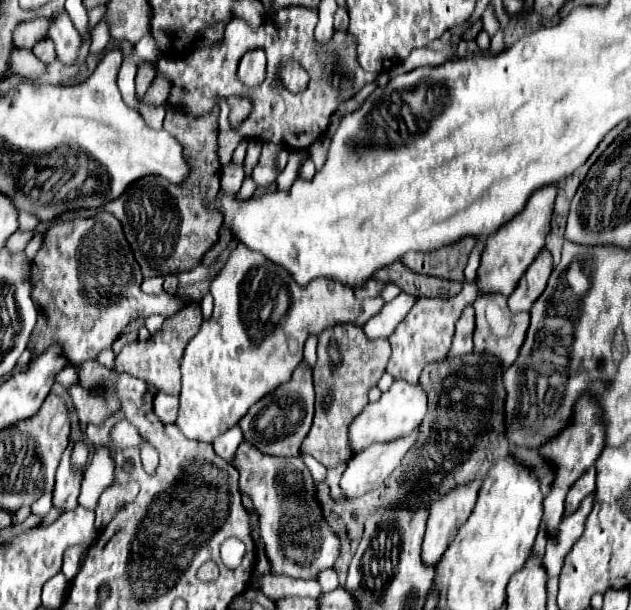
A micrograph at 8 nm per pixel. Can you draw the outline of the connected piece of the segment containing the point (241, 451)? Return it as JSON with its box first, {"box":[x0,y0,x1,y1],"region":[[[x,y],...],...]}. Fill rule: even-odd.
{"box":[231,440,339,578],"region":[[[243,440],[231,462],[239,470],[239,488],[249,494],[261,518],[261,538],[271,560],[273,574],[295,578],[317,578],[319,572],[333,568],[339,558],[339,538],[331,532],[317,502],[317,486],[301,458],[281,458],[259,452]]]}

